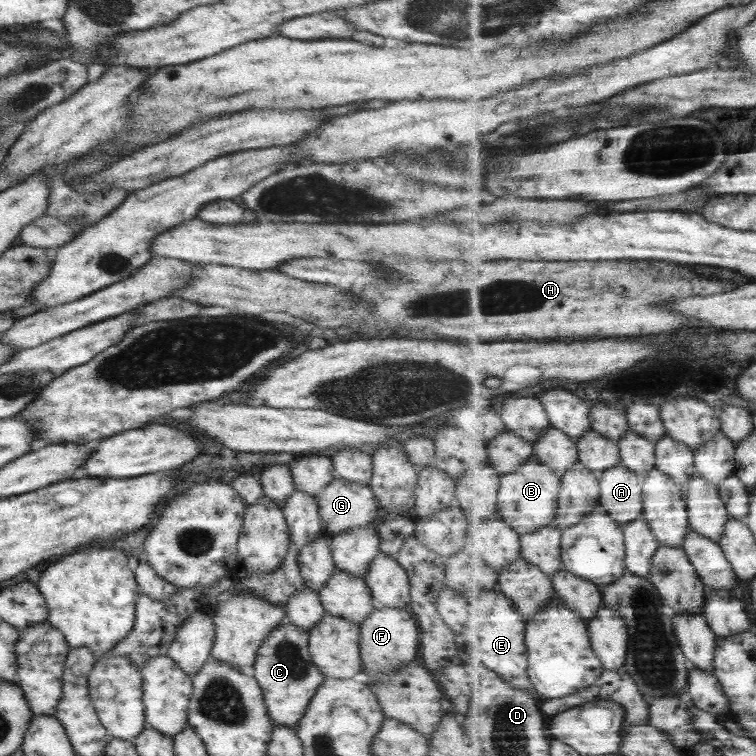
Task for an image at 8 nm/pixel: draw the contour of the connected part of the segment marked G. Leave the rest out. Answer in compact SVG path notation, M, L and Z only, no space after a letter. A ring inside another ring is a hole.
M333 477L333 481L328 483L316 496L319 515L323 530L330 535L340 534L345 530L358 528L360 526L375 525L381 515L380 506L369 486L342 480Z

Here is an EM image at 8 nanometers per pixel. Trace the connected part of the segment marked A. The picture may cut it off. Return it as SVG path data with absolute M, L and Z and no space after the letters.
M623 462L607 470L601 480L601 505L608 509L611 517L615 518L624 528L638 520L645 512L644 476L640 476Z

